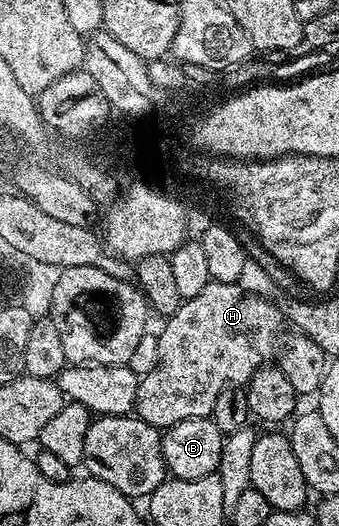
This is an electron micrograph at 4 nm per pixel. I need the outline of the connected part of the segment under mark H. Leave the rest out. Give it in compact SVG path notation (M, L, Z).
M211 280L206 287L202 287L202 291L198 291L198 295L181 300L178 311L170 314L165 320L168 322L164 330L159 330L158 363L154 363L154 371L140 377L135 416L161 431L167 431L186 419L211 417L212 408L221 391L229 386L247 386L254 371L258 371L271 358L268 356L272 348L274 353L277 348L276 338L282 333L277 326L275 300L268 300L259 292L251 293L242 286L240 283Z

